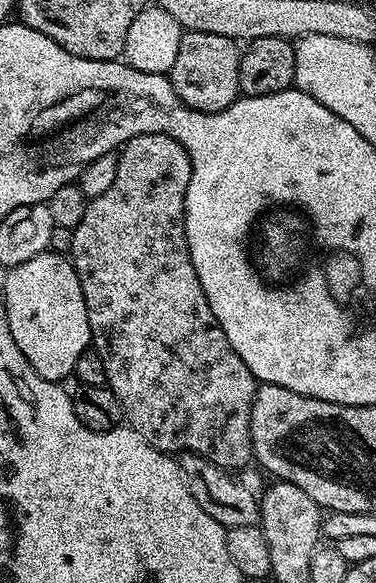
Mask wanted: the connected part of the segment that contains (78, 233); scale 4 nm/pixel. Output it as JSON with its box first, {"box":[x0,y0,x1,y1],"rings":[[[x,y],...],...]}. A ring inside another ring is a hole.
{"box":[69,133,257,469],"rings":[[[145,133],[135,135],[129,142],[124,143],[117,155],[117,177],[113,185],[101,193],[101,197],[90,200],[85,209],[84,216],[71,232],[71,249],[69,258],[75,266],[77,277],[81,281],[81,293],[85,293],[85,309],[89,313],[89,325],[91,326],[91,341],[93,350],[101,357],[107,374],[106,386],[121,401],[124,420],[149,445],[153,445],[158,451],[168,453],[190,453],[205,457],[213,465],[224,469],[236,469],[252,462],[251,453],[251,410],[255,400],[255,388],[257,380],[255,375],[237,357],[233,345],[229,345],[229,337],[217,325],[217,317],[213,317],[213,309],[209,309],[209,301],[205,297],[205,289],[201,289],[201,281],[197,277],[197,269],[193,269],[191,254],[187,248],[187,234],[185,233],[185,197],[189,189],[189,177],[191,176],[191,162],[189,153],[180,143],[173,141],[173,137],[165,137],[161,133]]]}

